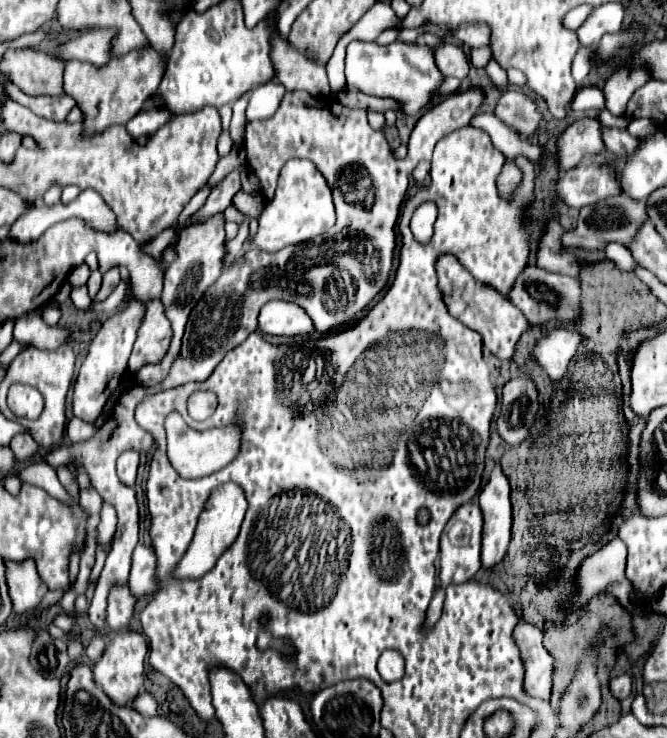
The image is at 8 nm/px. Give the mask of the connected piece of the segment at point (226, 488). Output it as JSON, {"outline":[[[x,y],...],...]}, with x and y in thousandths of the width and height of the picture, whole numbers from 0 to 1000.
{"outline":[[[349,653],[328,659],[328,664],[319,664],[316,675],[310,678],[310,686],[304,688],[304,696],[298,699],[298,710],[292,715],[289,734],[286,734],[280,751],[274,753],[274,759],[268,762],[262,780],[265,783],[298,783],[298,780],[310,778],[322,767],[328,751],[340,740],[346,740],[346,734],[355,729],[358,713],[361,713],[364,699],[367,699],[367,691],[370,691],[367,669]]]}

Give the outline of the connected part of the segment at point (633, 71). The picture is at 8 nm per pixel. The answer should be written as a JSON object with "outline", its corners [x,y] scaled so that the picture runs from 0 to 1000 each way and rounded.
{"outline":[[[969,92],[924,93],[903,121],[907,130],[907,146],[919,157],[931,157],[946,127],[958,117],[964,117],[973,106],[976,100]]]}

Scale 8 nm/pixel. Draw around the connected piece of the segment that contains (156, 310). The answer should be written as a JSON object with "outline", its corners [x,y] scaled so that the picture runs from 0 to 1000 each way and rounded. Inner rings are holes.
{"outline":[[[226,404],[214,409],[220,415],[220,425],[214,428],[214,436],[208,442],[208,453],[193,485],[193,501],[202,504],[214,493],[238,491],[256,461],[256,442],[244,420],[241,404]]]}

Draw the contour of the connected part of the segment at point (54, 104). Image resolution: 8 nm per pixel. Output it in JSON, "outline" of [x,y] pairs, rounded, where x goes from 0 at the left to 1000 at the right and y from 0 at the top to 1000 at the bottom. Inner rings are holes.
{"outline":[[[7,111],[7,122],[10,122],[16,136],[28,138],[31,144],[40,144],[55,157],[61,157],[67,163],[79,163],[79,165],[97,165],[100,154],[112,144],[112,136],[106,130],[100,130],[100,127],[88,127],[85,133],[76,133],[76,130],[40,130],[28,119],[22,119],[16,111]]]}

